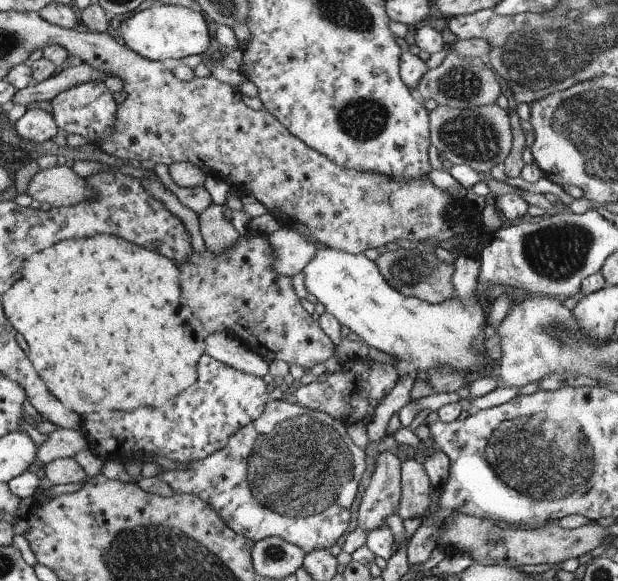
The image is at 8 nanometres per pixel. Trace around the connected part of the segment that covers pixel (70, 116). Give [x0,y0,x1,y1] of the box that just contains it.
[49,81,117,145]

